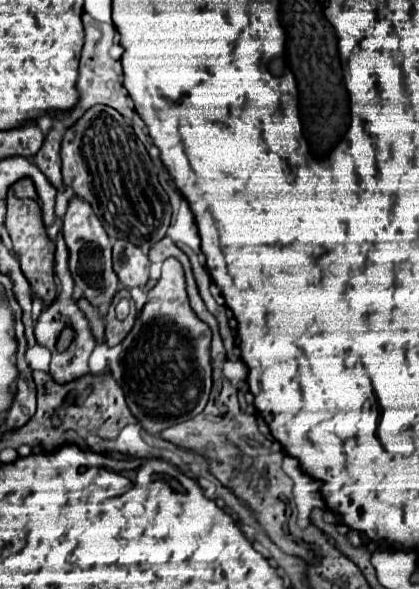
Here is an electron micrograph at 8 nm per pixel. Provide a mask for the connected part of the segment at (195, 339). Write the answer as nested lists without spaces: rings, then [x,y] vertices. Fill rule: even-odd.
[[[177,258],[163,262],[161,278],[147,292],[147,304],[121,342],[123,382],[129,410],[149,434],[185,422],[203,412],[211,392],[211,330],[189,306],[185,276]]]

